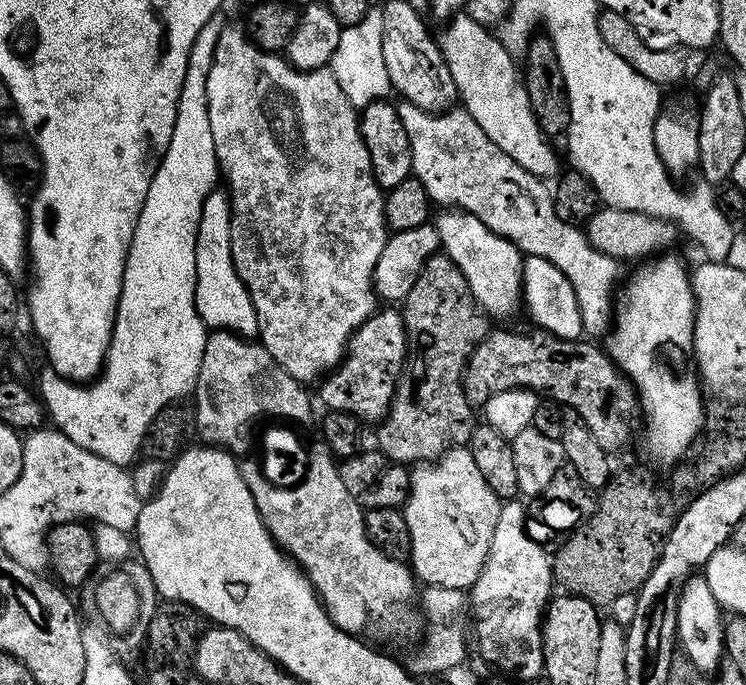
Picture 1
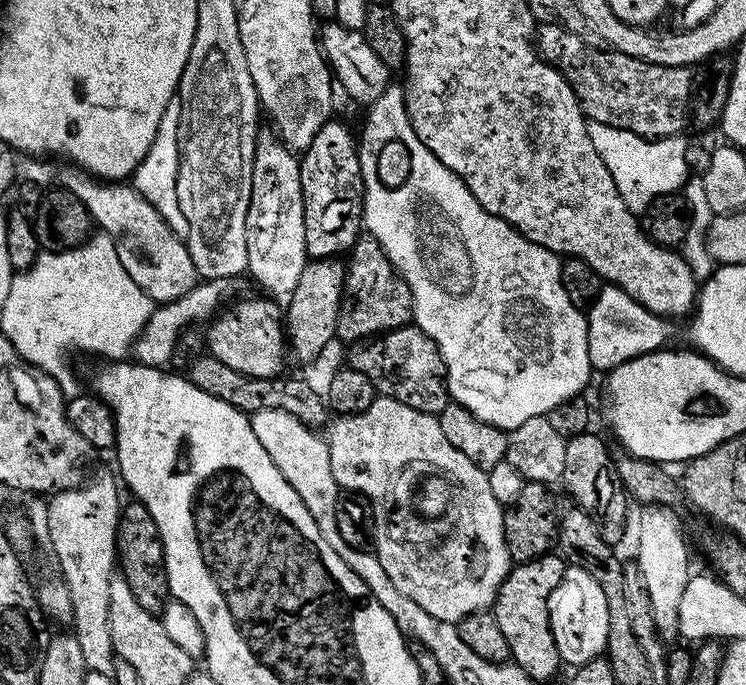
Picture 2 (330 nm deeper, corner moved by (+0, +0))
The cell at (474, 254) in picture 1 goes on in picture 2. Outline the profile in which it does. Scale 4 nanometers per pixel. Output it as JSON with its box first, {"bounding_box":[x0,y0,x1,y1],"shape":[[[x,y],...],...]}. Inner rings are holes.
{"bounding_box":[358,87,594,430],"shape":[[[385,87],[379,99],[367,109],[368,121],[364,124],[364,133],[359,133],[358,136],[360,178],[364,181],[363,227],[367,235],[379,242],[382,250],[388,255],[388,261],[410,286],[415,327],[421,328],[438,346],[444,363],[449,397],[466,410],[473,412],[482,422],[505,430],[522,426],[522,422],[535,416],[547,416],[554,410],[554,406],[579,397],[583,393],[580,391],[587,386],[588,379],[594,375],[588,349],[588,318],[570,298],[570,294],[566,294],[566,286],[560,276],[561,257],[551,252],[549,248],[530,242],[506,221],[490,214],[476,201],[474,194],[470,194],[470,190],[462,182],[462,178],[458,178],[458,174],[442,166],[442,162],[438,162],[438,158],[434,158],[434,154],[430,154],[430,150],[422,146],[418,134],[414,134],[412,123],[408,120],[408,111],[404,109],[403,91],[399,87],[392,87]]]}

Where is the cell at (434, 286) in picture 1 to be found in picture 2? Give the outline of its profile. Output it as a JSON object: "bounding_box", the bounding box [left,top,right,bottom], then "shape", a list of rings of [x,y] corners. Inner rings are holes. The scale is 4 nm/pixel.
{"bounding_box":[336,234,413,342],"shape":[[[361,234],[350,249],[344,274],[344,299],[336,323],[337,337],[342,341],[360,342],[367,332],[383,334],[403,328],[413,319],[412,291],[404,277],[388,261],[388,255],[372,236]]]}

